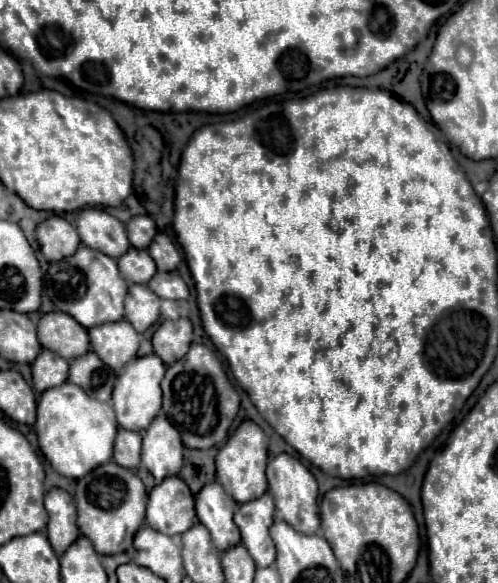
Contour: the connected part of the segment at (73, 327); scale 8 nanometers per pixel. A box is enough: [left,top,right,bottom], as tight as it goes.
[38,312,90,360]

